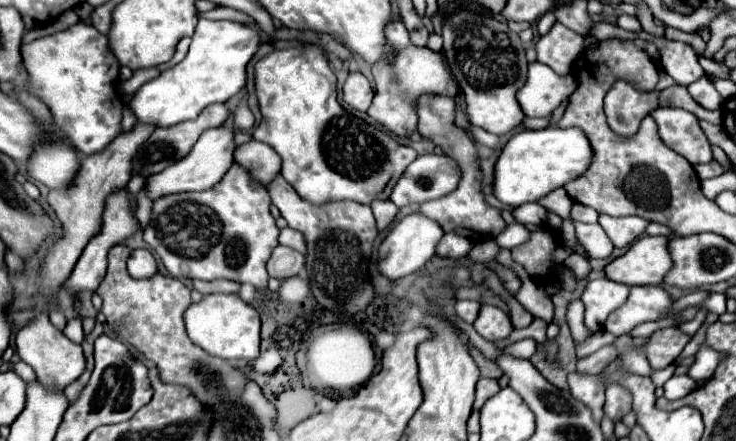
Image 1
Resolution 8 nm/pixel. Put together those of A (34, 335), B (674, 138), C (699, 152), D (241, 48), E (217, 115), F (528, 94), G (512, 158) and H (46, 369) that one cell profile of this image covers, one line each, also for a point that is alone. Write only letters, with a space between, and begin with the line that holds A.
A H
B C
D
E
F
G

